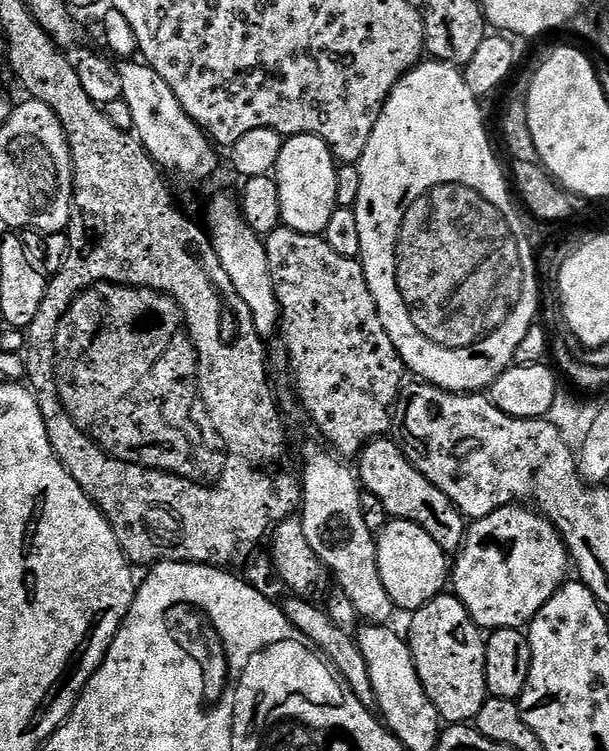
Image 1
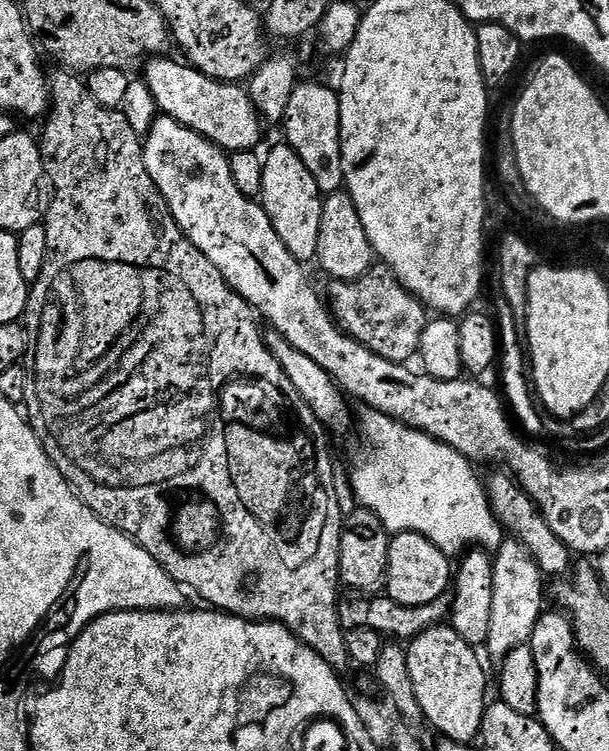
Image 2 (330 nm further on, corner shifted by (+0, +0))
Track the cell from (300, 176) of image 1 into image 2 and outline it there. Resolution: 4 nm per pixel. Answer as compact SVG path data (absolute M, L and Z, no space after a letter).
M287 143L280 145L264 160L264 169L260 172L259 203L270 218L278 238L290 250L295 260L307 262L317 259L318 238L322 230L322 210L325 197L319 190L314 174L306 168L294 149Z

